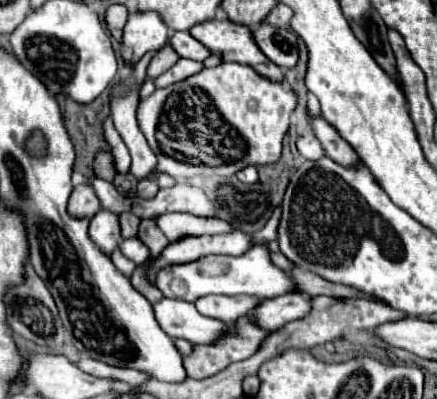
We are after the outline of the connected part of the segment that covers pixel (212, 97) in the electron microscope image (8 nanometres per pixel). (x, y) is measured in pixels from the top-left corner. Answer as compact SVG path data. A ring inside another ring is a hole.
M218 64L216 68L204 68L178 84L164 90L156 90L150 98L140 100L138 126L144 132L150 148L158 156L158 168L152 176L138 182L140 198L154 198L158 192L160 172L168 172L174 178L192 176L232 176L250 164L270 164L280 158L282 138L288 132L288 118L296 106L296 94L284 88L280 82L270 82L246 64Z

